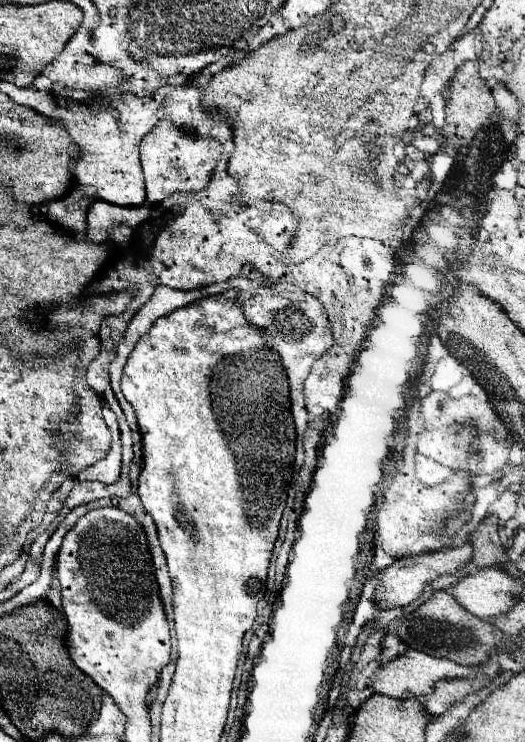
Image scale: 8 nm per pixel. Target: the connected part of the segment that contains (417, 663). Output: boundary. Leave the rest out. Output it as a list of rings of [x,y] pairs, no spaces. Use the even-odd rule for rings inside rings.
[[[408,650],[400,658],[384,664],[372,678],[370,688],[378,694],[386,694],[392,698],[418,698],[426,696],[434,690],[434,684],[440,680],[454,680],[454,678],[474,678],[476,668],[464,668],[456,662],[450,662],[446,658],[434,658],[416,650]]]

